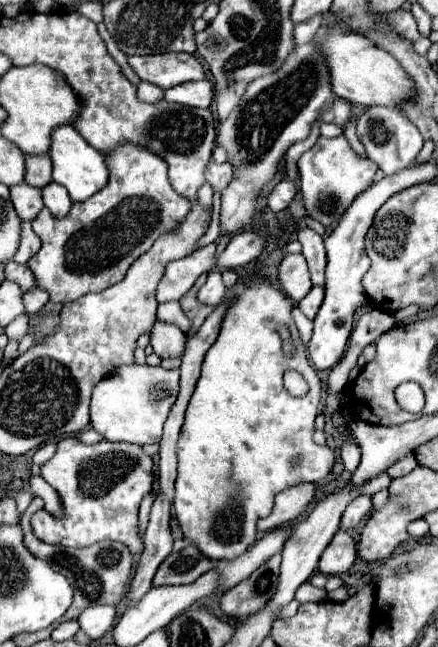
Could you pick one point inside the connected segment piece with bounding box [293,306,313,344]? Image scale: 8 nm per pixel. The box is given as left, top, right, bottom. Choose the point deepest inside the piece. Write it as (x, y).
(304, 326)

